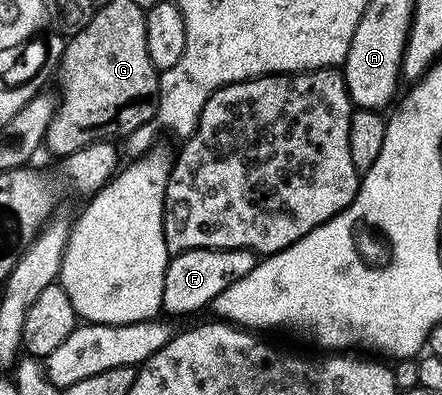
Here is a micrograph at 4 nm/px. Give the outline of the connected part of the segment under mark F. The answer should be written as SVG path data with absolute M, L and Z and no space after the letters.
M199 248L189 252L175 253L169 259L166 278L162 282L163 311L169 312L172 316L188 316L199 308L207 309L212 301L218 298L218 294L226 290L226 286L238 282L238 278L246 278L246 274L250 274L250 270L254 270L257 263L257 253L247 252L245 248Z

